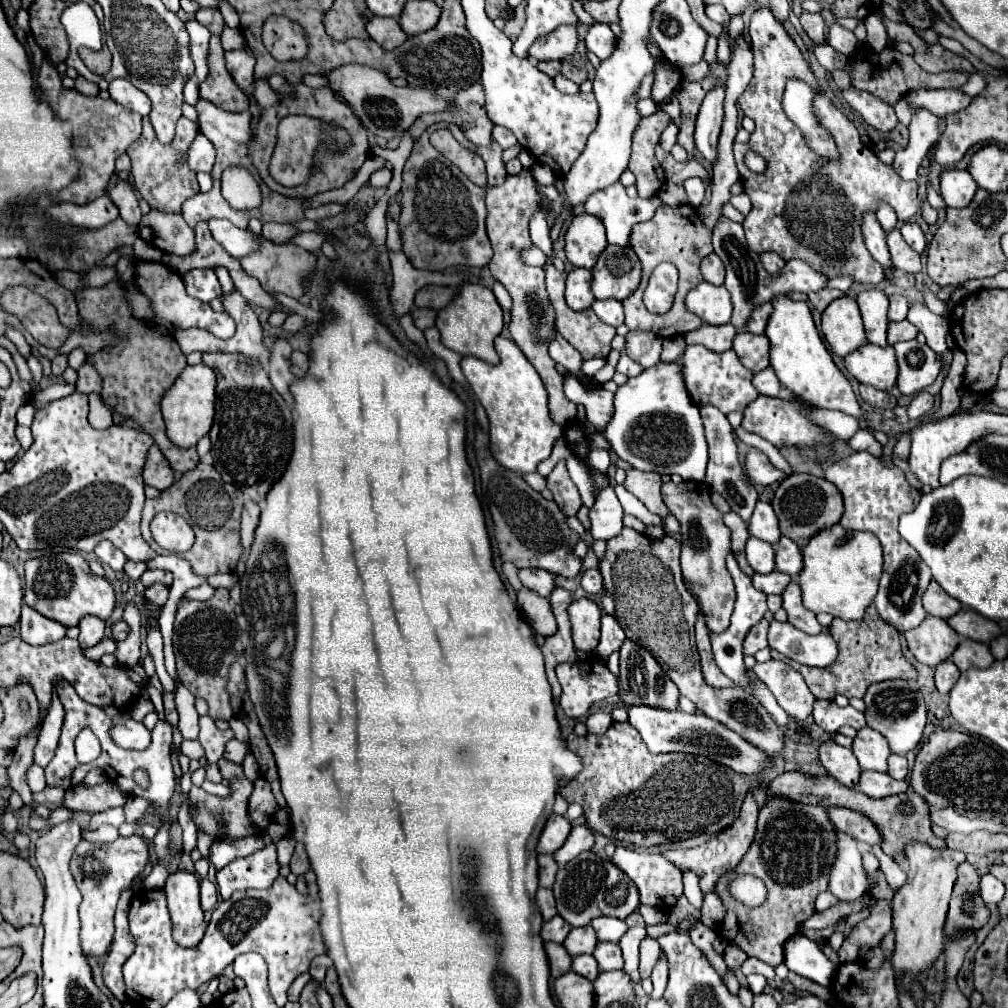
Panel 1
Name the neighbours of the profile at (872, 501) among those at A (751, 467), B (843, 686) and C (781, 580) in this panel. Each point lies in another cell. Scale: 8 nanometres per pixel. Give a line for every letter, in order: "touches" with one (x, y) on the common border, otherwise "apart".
A: apart
B: touches (884, 620)
C: apart

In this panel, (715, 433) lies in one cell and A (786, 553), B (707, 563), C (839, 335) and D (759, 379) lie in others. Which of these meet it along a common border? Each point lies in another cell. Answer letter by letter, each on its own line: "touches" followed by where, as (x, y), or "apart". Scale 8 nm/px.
A: apart
B: touches (707, 486)
C: apart
D: apart

